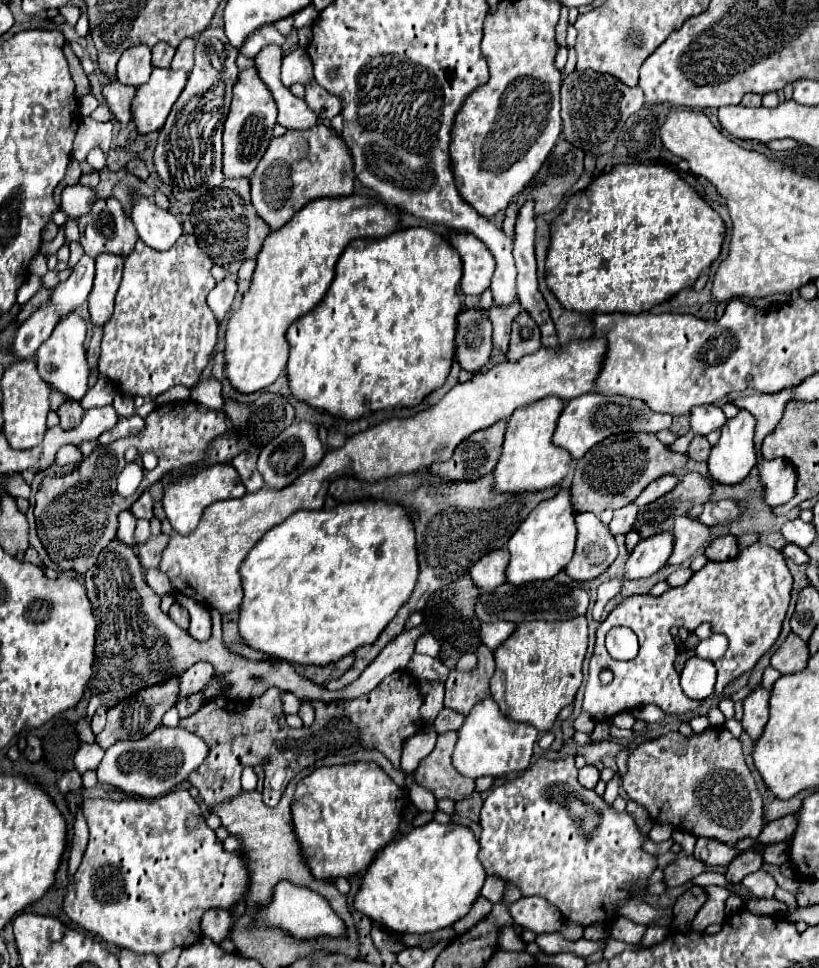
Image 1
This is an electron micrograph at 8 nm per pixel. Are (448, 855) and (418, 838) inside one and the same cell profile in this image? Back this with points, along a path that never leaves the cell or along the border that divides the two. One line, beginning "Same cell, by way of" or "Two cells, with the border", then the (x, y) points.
Same cell, by way of (434, 845)

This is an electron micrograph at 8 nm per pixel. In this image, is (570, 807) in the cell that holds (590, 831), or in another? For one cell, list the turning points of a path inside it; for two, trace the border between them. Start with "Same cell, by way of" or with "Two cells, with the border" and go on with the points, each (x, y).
Same cell, by way of (588, 814)

